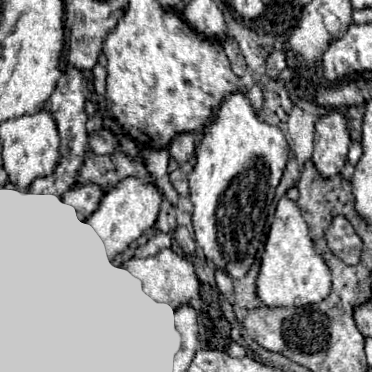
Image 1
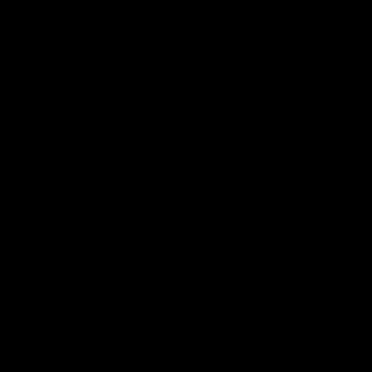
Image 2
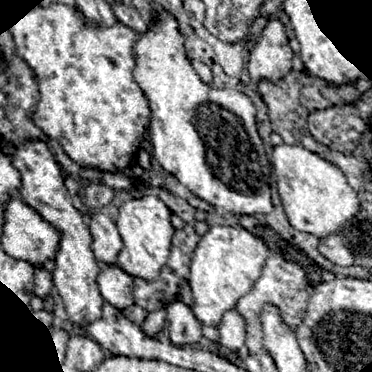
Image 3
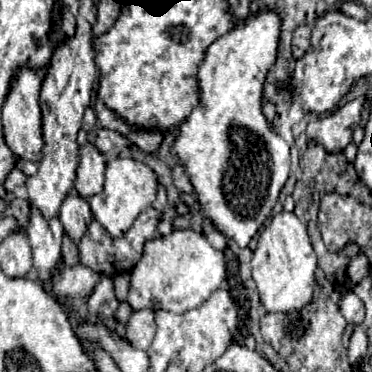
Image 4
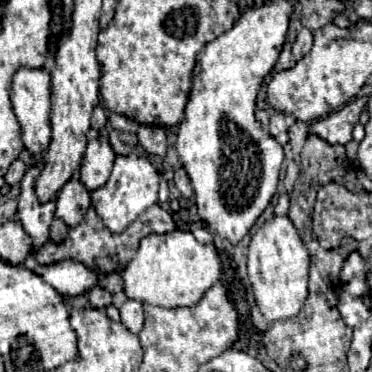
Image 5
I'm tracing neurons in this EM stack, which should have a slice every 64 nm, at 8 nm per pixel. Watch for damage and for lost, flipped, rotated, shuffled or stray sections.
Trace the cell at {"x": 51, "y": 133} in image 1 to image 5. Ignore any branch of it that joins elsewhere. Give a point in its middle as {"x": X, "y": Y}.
{"x": 31, "y": 89}

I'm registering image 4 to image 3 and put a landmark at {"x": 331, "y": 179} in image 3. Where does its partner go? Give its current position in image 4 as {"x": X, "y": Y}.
{"x": 306, "y": 264}

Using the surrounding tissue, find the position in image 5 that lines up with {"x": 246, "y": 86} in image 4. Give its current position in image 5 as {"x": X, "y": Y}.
{"x": 246, "y": 88}

